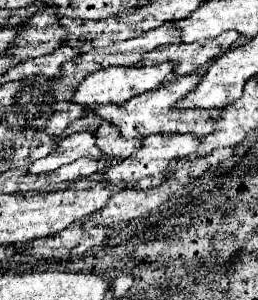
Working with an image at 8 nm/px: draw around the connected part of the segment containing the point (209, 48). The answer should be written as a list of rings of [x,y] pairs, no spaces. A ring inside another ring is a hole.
[[[224,32],[222,36],[206,40],[206,42],[170,44],[170,46],[164,46],[164,48],[158,48],[158,50],[146,54],[144,64],[156,64],[156,62],[172,60],[172,62],[178,64],[176,66],[176,74],[180,74],[180,76],[192,74],[202,64],[206,64],[210,58],[216,58],[224,50],[230,50],[232,42],[236,42],[238,36],[240,34],[236,34],[236,32]]]

